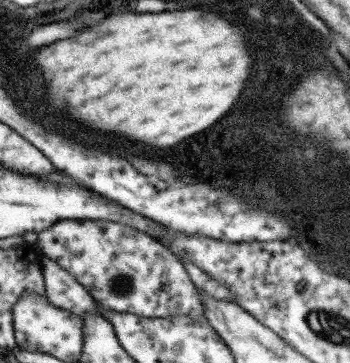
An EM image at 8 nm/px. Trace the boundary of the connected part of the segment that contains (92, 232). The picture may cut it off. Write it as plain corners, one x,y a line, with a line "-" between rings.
66,220
39,231
36,242
42,255
68,271
95,302
110,311
149,318
178,314
205,321
199,293
181,261
144,232
106,220

